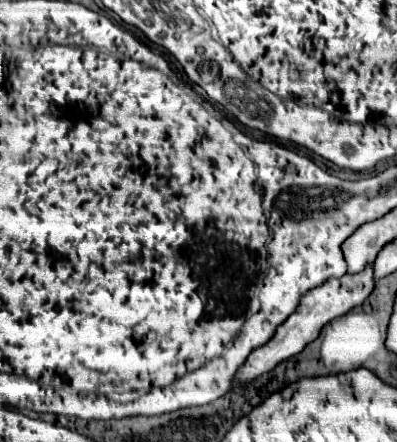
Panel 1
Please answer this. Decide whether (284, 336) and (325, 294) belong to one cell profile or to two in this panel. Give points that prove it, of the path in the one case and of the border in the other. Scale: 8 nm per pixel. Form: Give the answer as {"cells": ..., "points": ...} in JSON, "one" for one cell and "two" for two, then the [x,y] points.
{"cells":"one","points":[[310,317]]}

